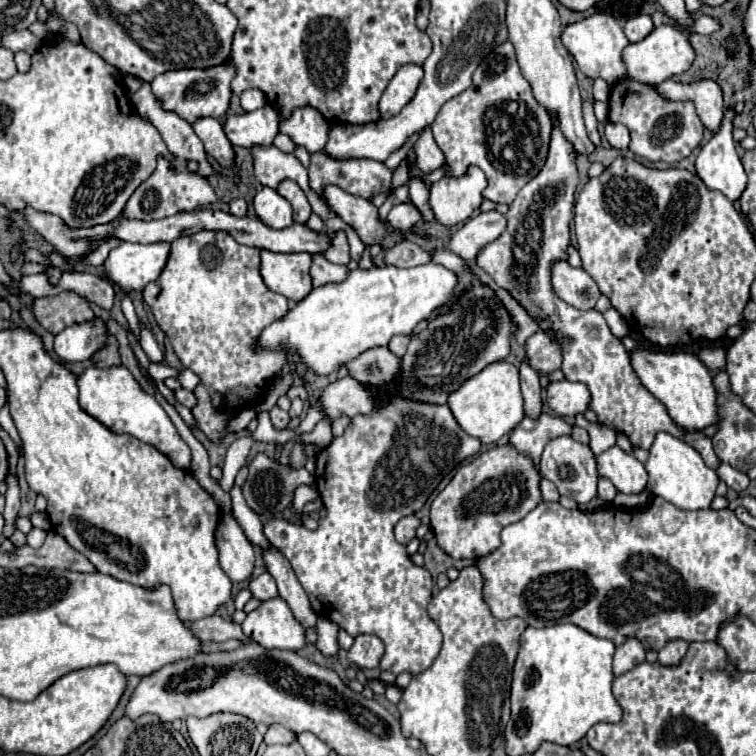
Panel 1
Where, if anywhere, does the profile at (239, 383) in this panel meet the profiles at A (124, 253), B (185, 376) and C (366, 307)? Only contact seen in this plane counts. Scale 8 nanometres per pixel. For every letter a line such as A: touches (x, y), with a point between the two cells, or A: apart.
A: touches (161, 270)
B: touches (195, 374)
C: touches (259, 334)

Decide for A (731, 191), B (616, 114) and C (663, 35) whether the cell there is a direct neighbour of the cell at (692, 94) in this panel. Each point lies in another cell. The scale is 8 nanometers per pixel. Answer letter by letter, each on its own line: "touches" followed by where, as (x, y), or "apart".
A: touches (722, 121)
B: touches (682, 100)
C: touches (663, 81)

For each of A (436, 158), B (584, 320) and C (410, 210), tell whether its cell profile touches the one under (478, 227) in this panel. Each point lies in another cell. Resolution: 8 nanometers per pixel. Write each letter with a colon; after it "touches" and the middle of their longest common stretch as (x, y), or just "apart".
A: apart
B: touches (494, 239)
C: apart

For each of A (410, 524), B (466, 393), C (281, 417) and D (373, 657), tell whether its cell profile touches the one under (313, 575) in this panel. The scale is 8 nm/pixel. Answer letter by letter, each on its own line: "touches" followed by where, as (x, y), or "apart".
A: touches (393, 529)
B: touches (461, 426)
C: apart
D: touches (379, 639)

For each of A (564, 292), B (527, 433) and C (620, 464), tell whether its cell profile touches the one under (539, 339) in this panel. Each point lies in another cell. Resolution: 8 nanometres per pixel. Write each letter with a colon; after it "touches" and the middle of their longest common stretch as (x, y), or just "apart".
A: apart
B: apart
C: apart

